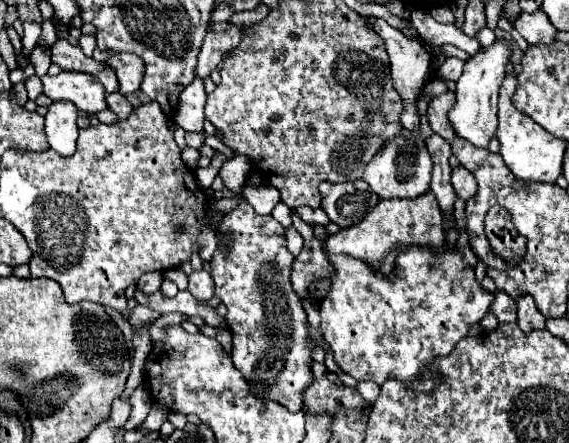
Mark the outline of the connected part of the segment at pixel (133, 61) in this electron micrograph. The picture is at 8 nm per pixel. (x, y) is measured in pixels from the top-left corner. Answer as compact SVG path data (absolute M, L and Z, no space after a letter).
M115 54L109 56L105 64L115 72L121 94L131 94L139 90L139 84L143 80L143 60L139 60L139 56Z

